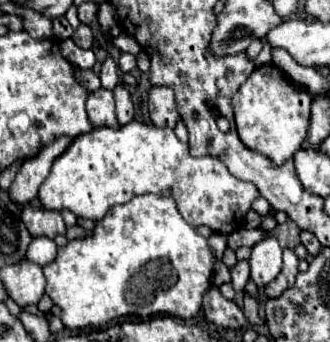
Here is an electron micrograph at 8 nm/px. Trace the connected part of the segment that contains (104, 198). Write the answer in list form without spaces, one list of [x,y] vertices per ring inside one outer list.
[[[133,120],[127,126],[121,126],[119,130],[95,128],[93,132],[79,134],[77,138],[73,138],[69,148],[59,158],[55,158],[51,166],[51,174],[39,188],[39,200],[47,210],[59,210],[59,202],[61,202],[63,208],[71,210],[79,218],[101,220],[113,206],[129,202],[133,196],[159,194],[159,192],[169,194],[175,200],[181,216],[191,226],[207,226],[213,232],[219,232],[225,236],[243,226],[245,214],[249,212],[253,200],[259,196],[259,190],[255,188],[255,184],[243,182],[231,176],[217,158],[191,156],[189,146],[183,144],[173,130],[147,126]]]

